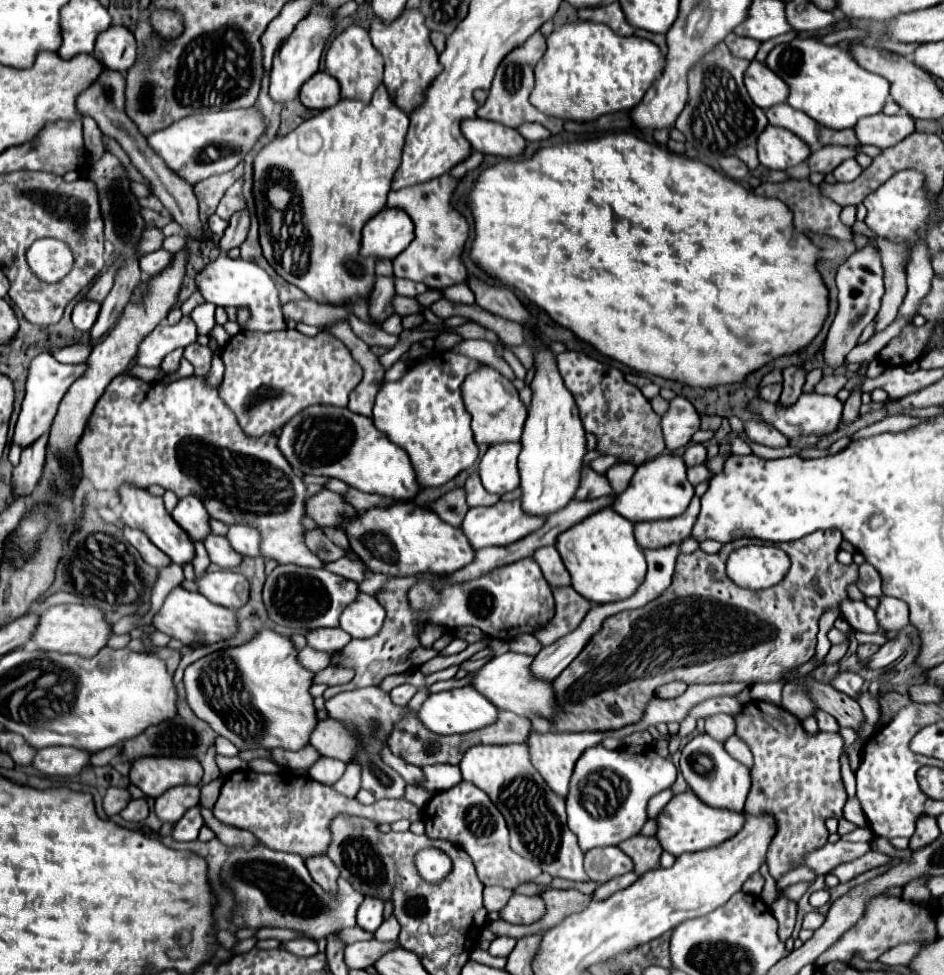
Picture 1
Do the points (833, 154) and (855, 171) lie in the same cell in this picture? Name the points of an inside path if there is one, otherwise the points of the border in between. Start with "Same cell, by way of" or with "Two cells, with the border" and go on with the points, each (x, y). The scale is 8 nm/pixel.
Two cells, with the border (832, 173), (841, 163), (843, 163), (843, 161), (846, 161), (847, 159), (856, 158)

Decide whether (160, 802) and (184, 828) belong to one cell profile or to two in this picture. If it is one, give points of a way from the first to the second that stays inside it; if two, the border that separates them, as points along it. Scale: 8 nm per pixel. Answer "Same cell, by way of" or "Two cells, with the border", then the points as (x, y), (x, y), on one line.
Two cells, with the border (175, 824), (191, 807), (199, 806)

